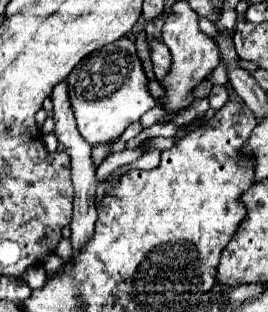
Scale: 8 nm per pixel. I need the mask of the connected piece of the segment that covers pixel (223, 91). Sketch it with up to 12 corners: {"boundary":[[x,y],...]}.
{"boundary":[[225,85],[211,89],[209,101],[213,109],[221,109],[229,101]]}

